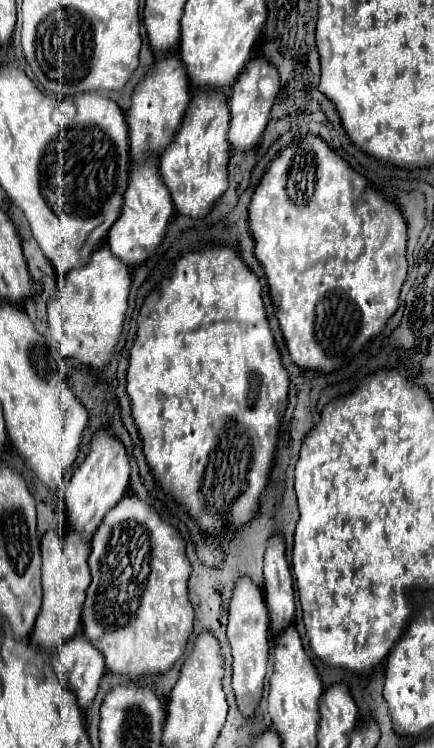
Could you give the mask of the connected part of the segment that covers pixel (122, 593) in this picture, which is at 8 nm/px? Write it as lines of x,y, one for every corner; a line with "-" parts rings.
125,495
105,523
91,539
91,585
83,605
83,633
105,657
105,667
113,675
159,675
167,673
173,663
183,655
189,635
193,631
193,605
187,595
187,579
191,565
185,555
183,537
165,523
159,513
135,495

